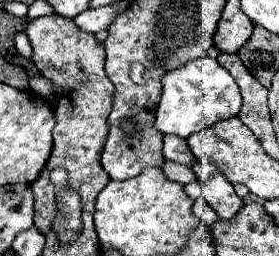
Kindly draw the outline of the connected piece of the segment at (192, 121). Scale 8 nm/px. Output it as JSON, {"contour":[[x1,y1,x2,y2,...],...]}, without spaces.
{"contour":[[201,56,177,70,169,70,161,78,163,92,155,110,155,128,161,134,175,134,187,138,195,132,201,132,213,126,219,120,227,120,239,114,241,94,235,86,235,80,227,70,223,70,215,58]]}

